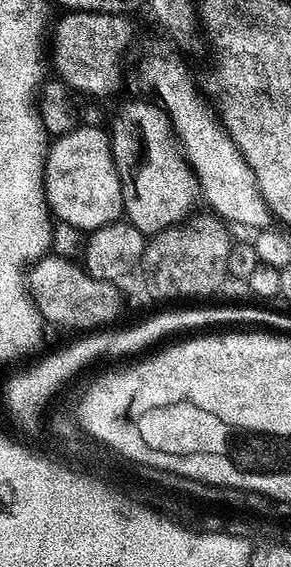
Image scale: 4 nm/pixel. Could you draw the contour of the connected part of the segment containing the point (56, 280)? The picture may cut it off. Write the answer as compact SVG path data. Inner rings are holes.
M53 254L43 256L29 269L28 287L43 321L58 328L102 330L113 325L122 312L122 292L117 283L92 278L85 267Z

